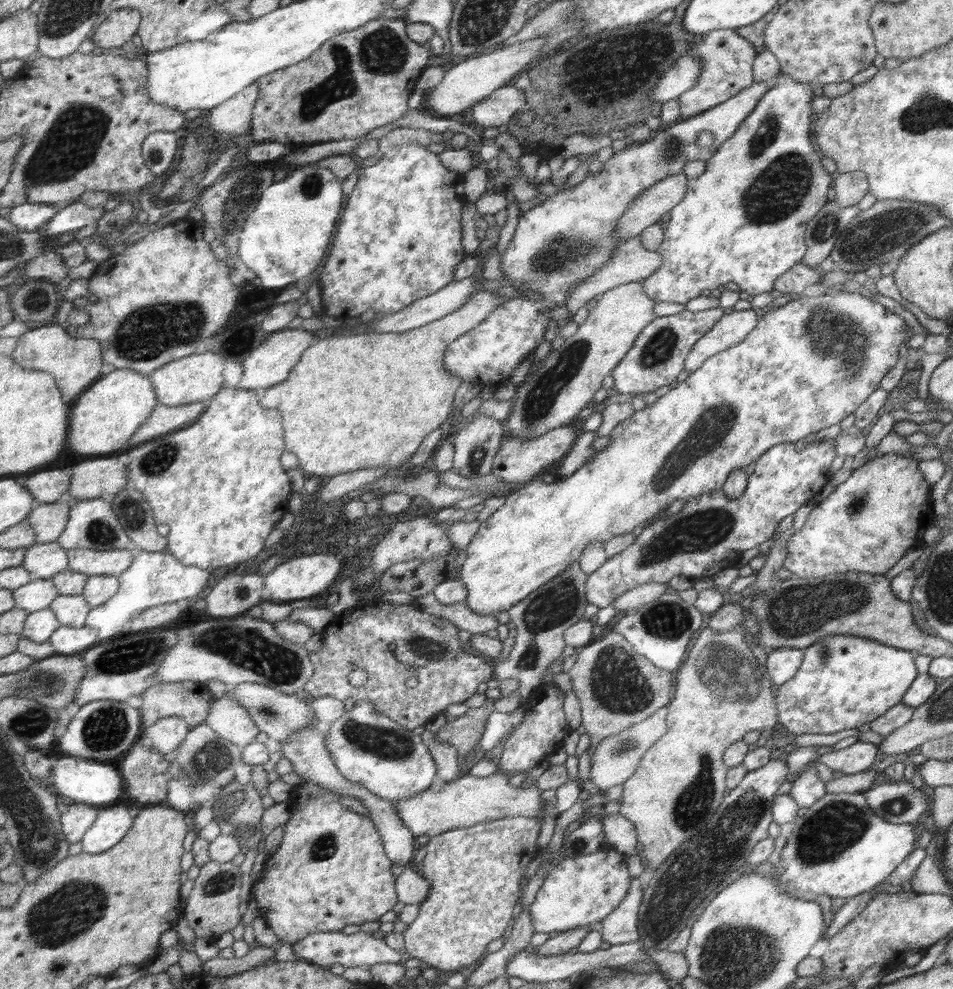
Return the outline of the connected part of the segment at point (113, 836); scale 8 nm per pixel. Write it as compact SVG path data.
M122 806L98 812L96 821L80 841L83 852L96 855L118 844L132 827L134 814L138 814L138 810L128 812L128 808L122 808Z

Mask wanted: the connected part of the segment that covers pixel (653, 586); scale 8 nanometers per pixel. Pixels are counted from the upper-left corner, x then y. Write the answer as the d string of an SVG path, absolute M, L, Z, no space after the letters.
M654 580L640 584L639 587L631 588L630 591L626 591L623 595L620 595L618 599L614 600L612 604L617 613L634 612L638 610L640 606L648 604L660 598L663 594L671 591L669 585L666 583L659 583Z

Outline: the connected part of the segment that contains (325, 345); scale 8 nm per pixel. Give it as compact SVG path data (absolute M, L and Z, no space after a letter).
M478 290L472 296L469 296L467 301L464 301L454 312L448 313L442 318L433 320L429 324L404 331L401 333L394 332L368 332L368 334L358 334L351 336L344 336L337 334L331 338L320 340L316 344L312 344L304 353L303 358L296 364L296 367L292 369L287 379L280 384L272 388L268 388L268 392L261 392L264 402L262 402L263 409L280 411L284 420L284 432L288 434L288 452L296 455L298 458L298 468L302 466L302 470L307 476L317 476L320 478L332 477L340 475L341 473L360 471L366 468L389 468L391 471L396 471L404 463L408 462L408 459L416 452L416 449L420 446L422 439L428 436L430 432L436 430L438 426L441 426L442 422L445 422L446 418L449 418L448 412L452 408L452 400L454 400L454 394L456 394L456 388L462 384L461 378L458 376L451 376L446 369L444 369L444 352L446 348L455 342L460 336L463 336L468 331L472 331L472 328L479 327L483 320L499 307L502 303L505 303L506 298L490 293L489 291Z

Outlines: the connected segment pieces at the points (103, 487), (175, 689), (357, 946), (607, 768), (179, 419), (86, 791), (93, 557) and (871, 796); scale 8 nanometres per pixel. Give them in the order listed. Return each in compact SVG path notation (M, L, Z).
M96 458L72 466L71 491L77 500L113 496L127 487L127 469L116 458Z
M160 683L142 694L140 710L145 727L169 716L179 716L192 728L206 722L214 701L205 683Z
M361 930L353 934L344 934L342 931L316 933L294 943L292 949L296 957L329 969L354 966L367 968L373 966L373 964L400 962L402 960L402 956L398 954L399 950L386 946L384 940L376 940L376 938L372 938L371 933L365 933Z
M661 708L648 719L629 726L626 731L623 730L601 740L592 756L591 769L589 770L590 780L601 790L626 783L638 770L638 764L642 762L646 752L654 746L658 739L667 734L668 727L667 708Z
M206 402L184 404L178 407L160 405L160 408L156 408L156 412L151 412L152 420L148 420L148 424L144 424L144 428L136 432L136 436L131 436L132 447L156 439L160 435L172 433L172 430L183 429L186 424L195 422L204 411L207 411Z
M72 756L60 758L52 767L49 777L53 781L53 790L66 796L66 798L70 798L70 800L74 800L74 802L108 806L122 792L122 778L120 778L118 770L114 770L114 766L100 764L100 762L85 758L72 758Z
M133 547L122 550L94 550L71 548L67 550L67 568L89 576L122 575L134 562L138 549Z
M905 780L880 784L864 795L872 813L892 824L914 824L928 807L926 795Z

